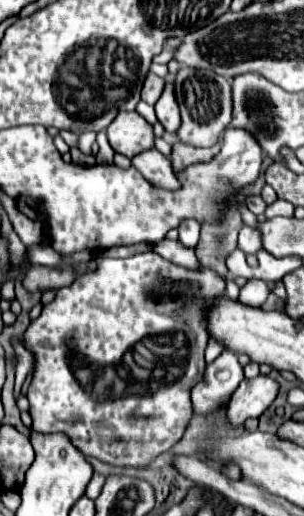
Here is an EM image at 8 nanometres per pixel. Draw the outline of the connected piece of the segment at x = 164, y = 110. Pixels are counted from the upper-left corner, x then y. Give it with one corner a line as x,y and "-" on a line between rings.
171,60
167,64
169,68
169,74
165,78
165,88
163,88
163,94
161,98
157,100
155,104
155,112
157,112
157,120
165,126
167,132
177,132
179,130
179,106
177,106
177,100
175,100
175,86
173,86
173,78
179,70
179,64
175,60

